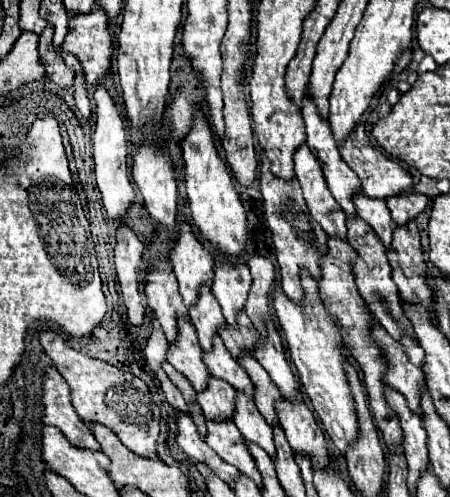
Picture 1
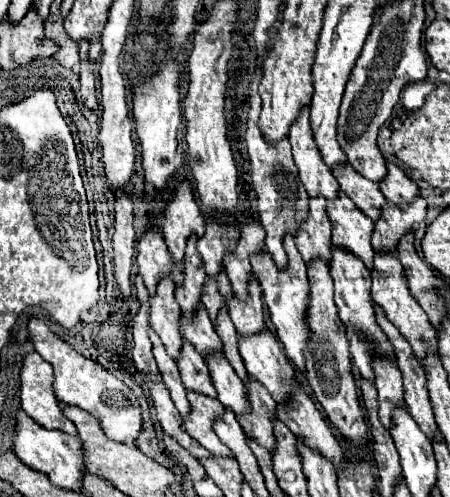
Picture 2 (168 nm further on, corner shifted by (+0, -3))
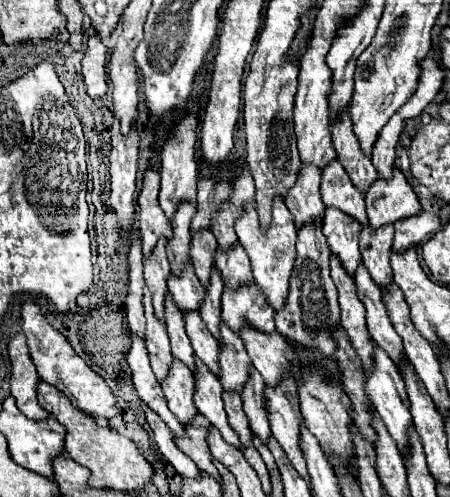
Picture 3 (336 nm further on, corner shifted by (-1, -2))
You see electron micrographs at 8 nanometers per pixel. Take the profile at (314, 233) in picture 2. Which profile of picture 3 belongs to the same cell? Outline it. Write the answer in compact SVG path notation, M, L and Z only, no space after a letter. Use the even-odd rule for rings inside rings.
M302 163L300 179L290 187L284 203L296 217L296 227L310 223L324 215L324 203L320 199L320 169L316 165Z

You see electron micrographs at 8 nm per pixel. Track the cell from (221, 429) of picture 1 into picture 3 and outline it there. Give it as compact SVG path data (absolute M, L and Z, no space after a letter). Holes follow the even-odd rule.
M180 359L172 361L172 371L168 371L168 379L162 383L162 391L166 395L170 411L178 417L180 423L192 421L192 417L198 413L194 407L194 377Z

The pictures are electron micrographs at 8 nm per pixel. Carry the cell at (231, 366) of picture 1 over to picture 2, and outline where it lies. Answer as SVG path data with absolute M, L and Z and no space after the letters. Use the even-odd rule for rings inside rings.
M201 308L193 320L181 318L181 322L183 322L183 338L191 342L199 354L203 356L223 354L223 342L219 340L215 326L211 324L205 308Z

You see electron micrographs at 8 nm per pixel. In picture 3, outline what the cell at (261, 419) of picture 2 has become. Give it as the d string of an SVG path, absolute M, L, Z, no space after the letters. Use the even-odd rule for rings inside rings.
M220 321L220 357L218 357L218 365L220 365L220 383L224 389L236 389L242 391L244 381L248 379L250 371L250 359L246 355L246 349L242 345L242 339L232 333L232 329Z

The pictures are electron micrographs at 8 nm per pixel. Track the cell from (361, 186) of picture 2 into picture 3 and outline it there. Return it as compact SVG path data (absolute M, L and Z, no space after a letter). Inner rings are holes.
M348 107L340 111L340 119L336 119L332 125L332 141L346 173L354 185L366 193L366 189L378 179L378 173L372 165L372 157L360 151L360 141L352 131L352 119L348 119Z

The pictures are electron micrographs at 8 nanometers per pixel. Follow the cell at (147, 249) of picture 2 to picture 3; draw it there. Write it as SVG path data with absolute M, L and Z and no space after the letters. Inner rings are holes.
M150 167L150 171L144 173L144 185L138 195L138 207L140 207L138 229L140 229L140 241L146 257L152 253L152 247L156 245L160 235L164 237L172 235L168 217L158 205L158 189L160 189L158 167Z

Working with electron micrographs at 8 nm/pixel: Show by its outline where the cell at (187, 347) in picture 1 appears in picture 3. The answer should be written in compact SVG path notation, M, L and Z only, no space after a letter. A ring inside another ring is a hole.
M160 237L160 243L152 249L152 255L144 259L144 279L152 293L154 313L160 321L164 321L164 295L168 291L166 279L170 273L168 257L166 257L166 237Z

